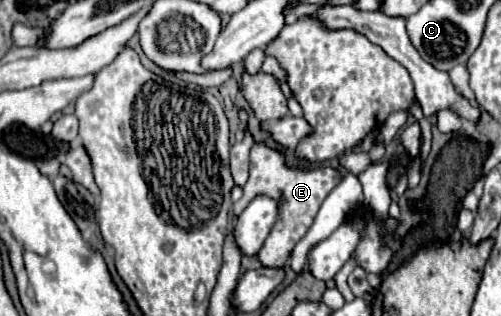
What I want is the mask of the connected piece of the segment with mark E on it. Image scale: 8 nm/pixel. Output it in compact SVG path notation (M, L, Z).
M259 141L251 147L251 175L247 185L243 187L243 197L233 205L235 215L241 213L257 195L267 195L277 201L279 215L275 221L275 227L269 233L269 239L263 243L259 251L259 261L265 267L281 267L289 261L289 255L299 243L307 229L313 225L313 219L325 201L325 197L341 183L343 175L339 169L333 167L315 167L315 169L301 169L301 167L289 167L285 161L285 155L279 149L269 147L267 143Z

